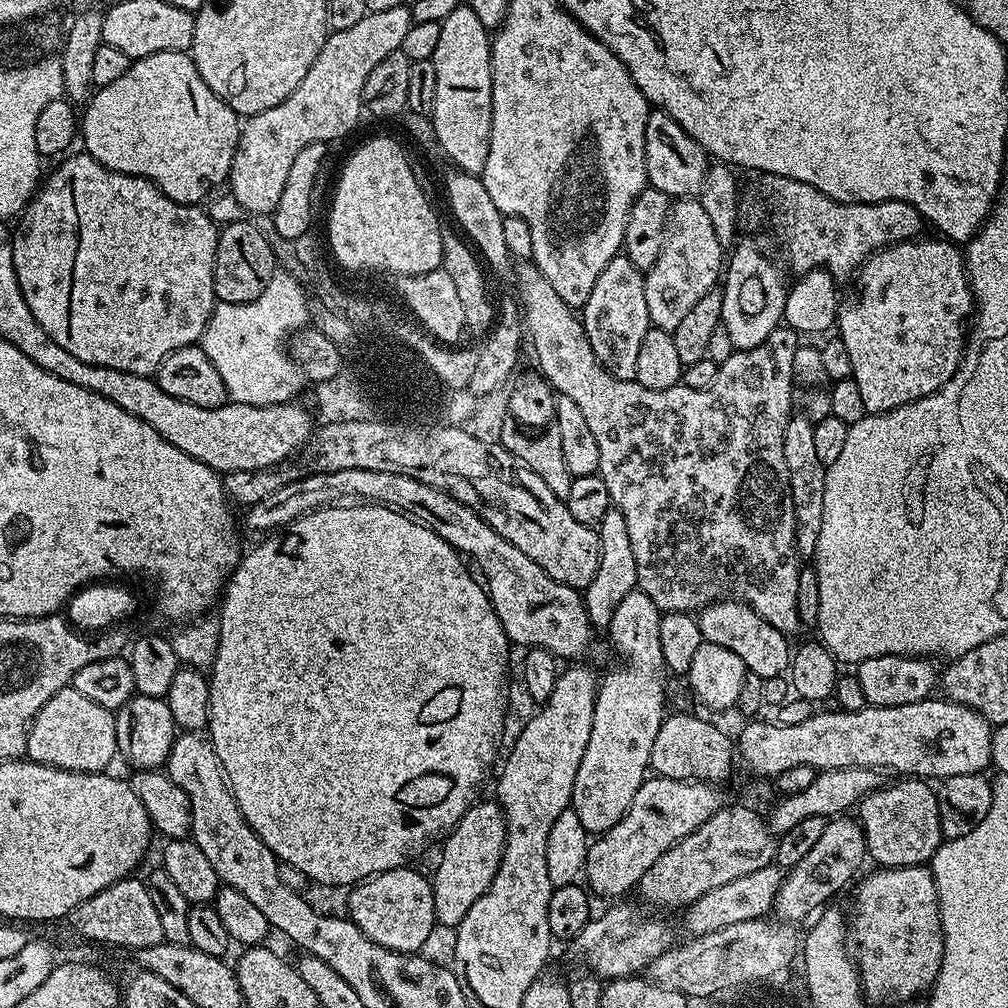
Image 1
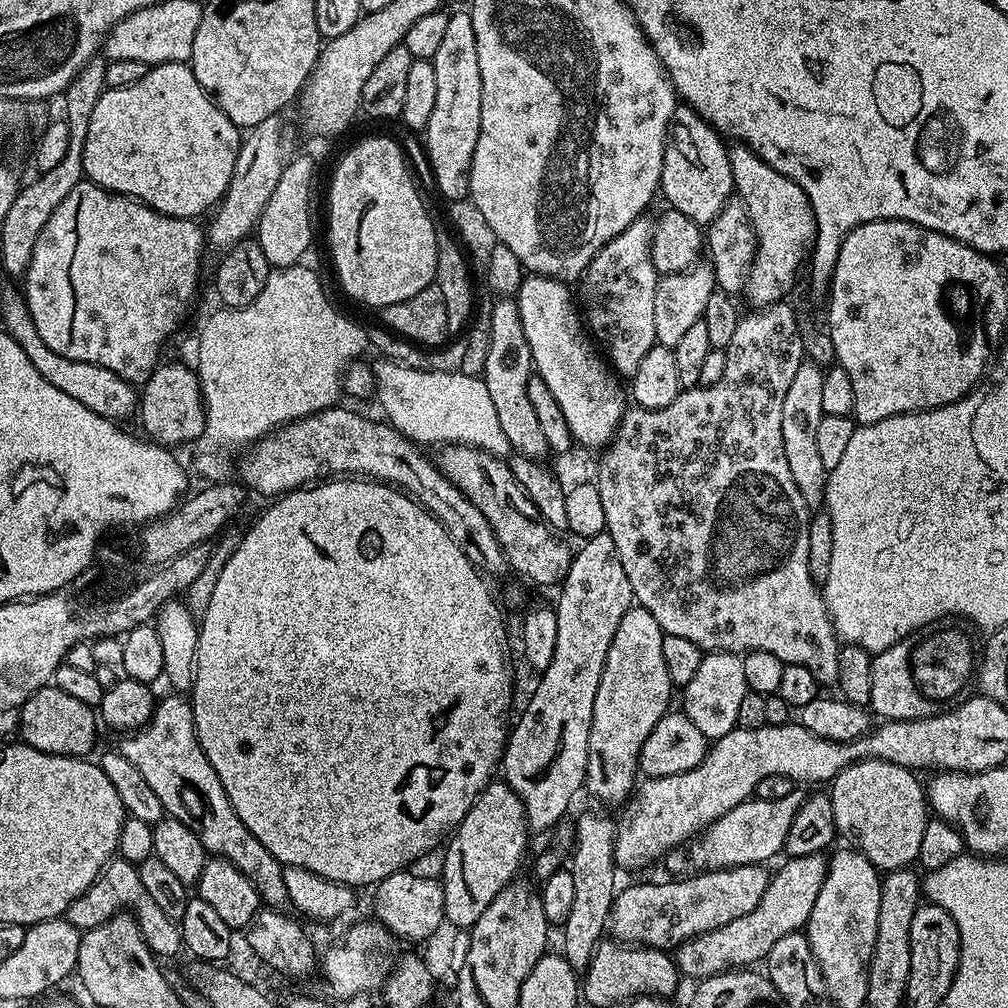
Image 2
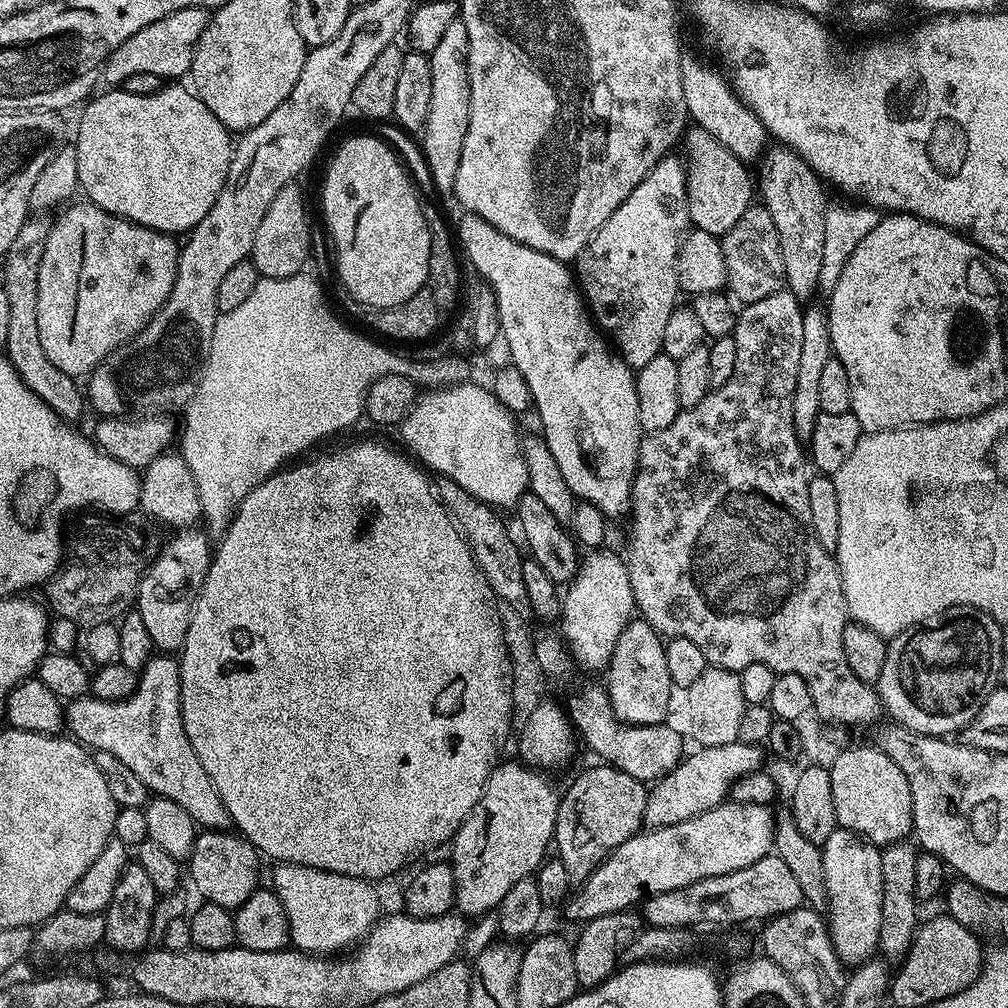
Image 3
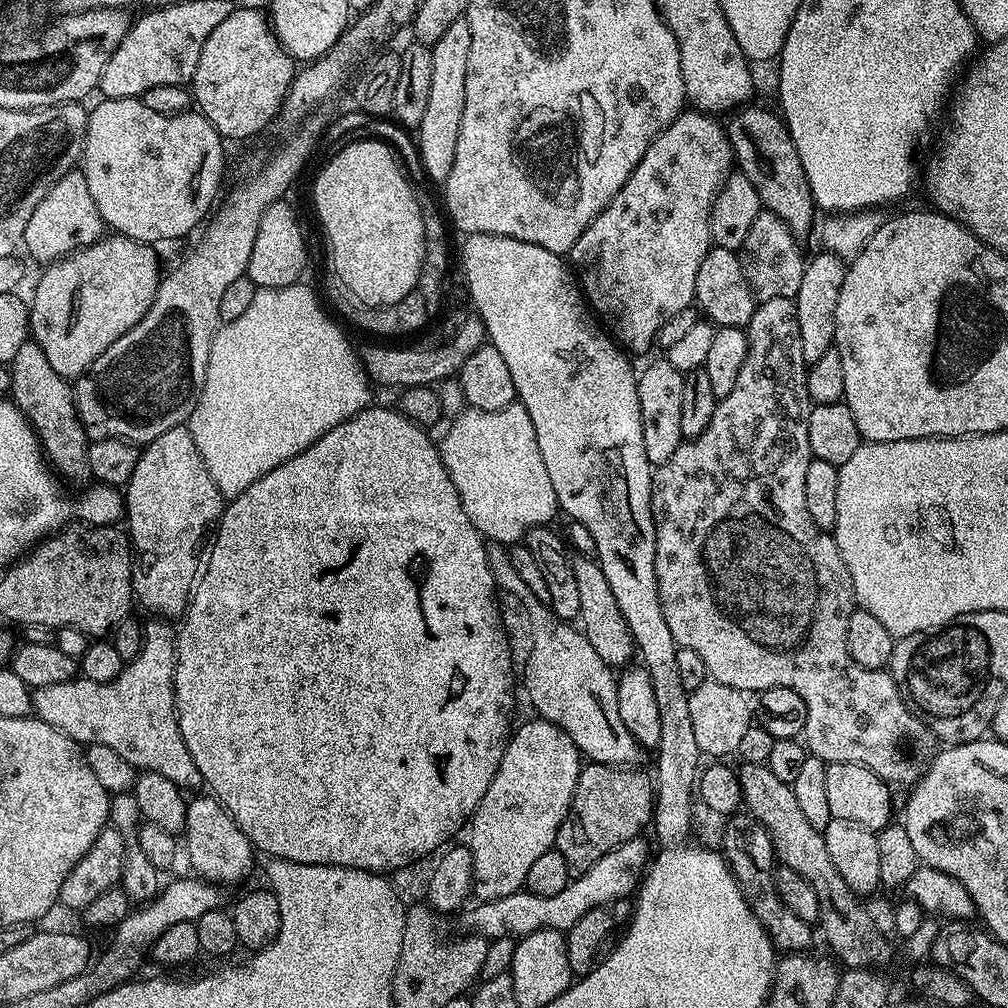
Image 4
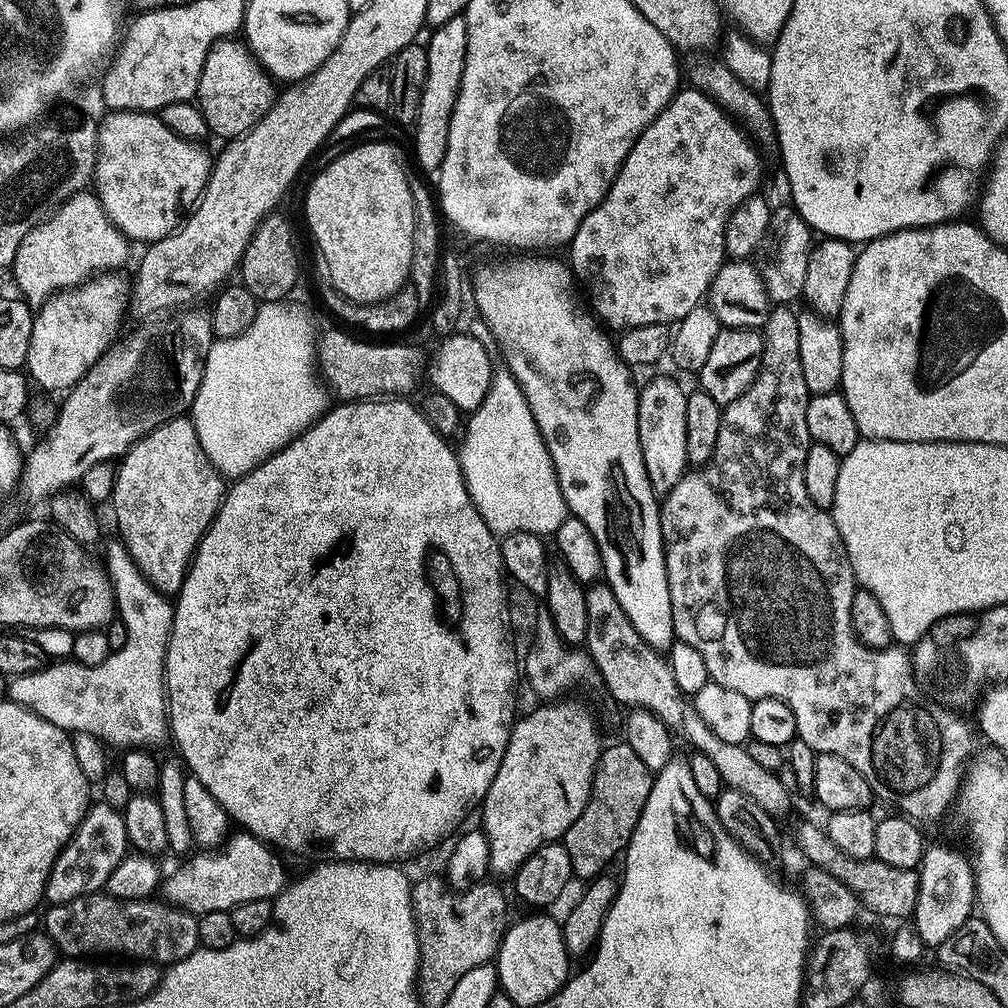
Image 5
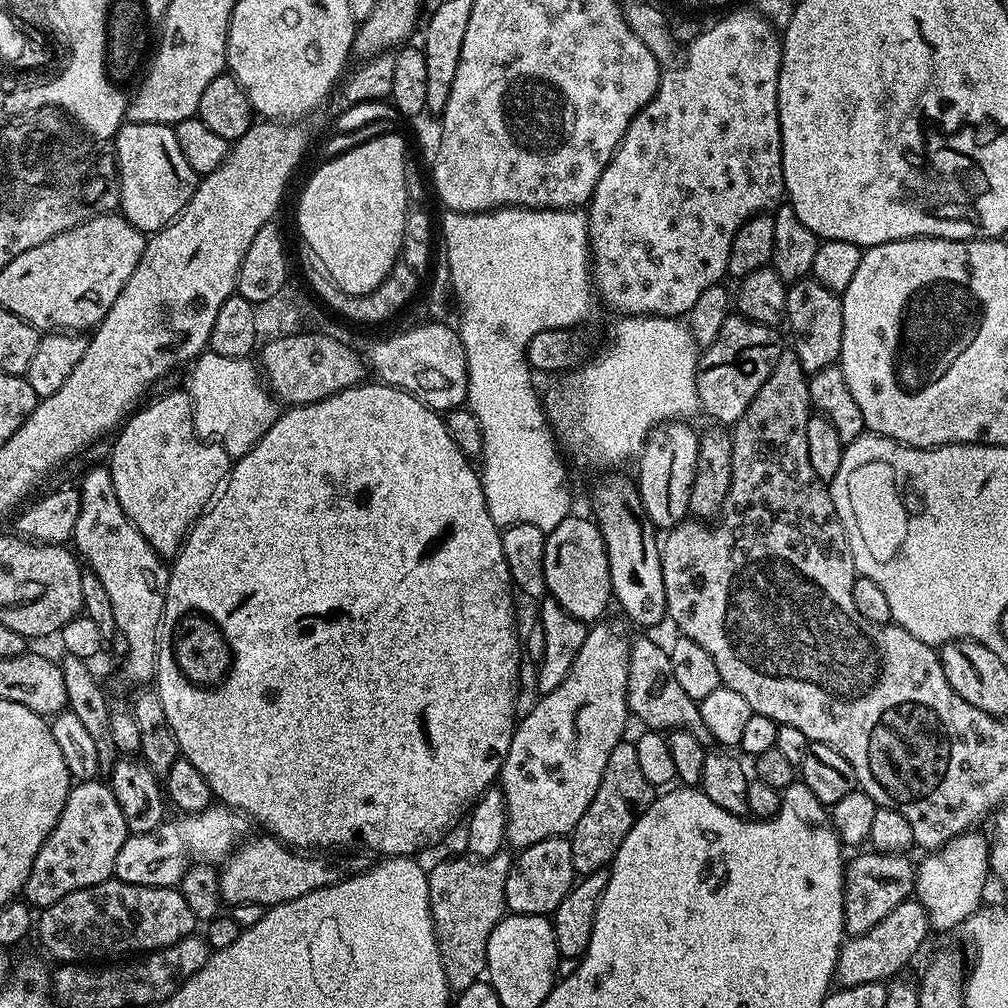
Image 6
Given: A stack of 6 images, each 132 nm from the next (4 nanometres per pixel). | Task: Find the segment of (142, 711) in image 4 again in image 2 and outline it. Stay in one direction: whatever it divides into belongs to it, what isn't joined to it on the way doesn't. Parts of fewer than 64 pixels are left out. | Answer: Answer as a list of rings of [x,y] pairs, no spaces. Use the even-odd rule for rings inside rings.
[[[171,694],[161,699],[152,713],[152,720],[144,728],[125,735],[118,750],[146,778],[150,790],[158,794],[158,802],[162,802],[165,813],[178,822],[190,826],[194,834],[198,834],[198,842],[206,851],[216,858],[230,861],[258,890],[261,901],[267,907],[283,909],[289,903],[288,884],[284,881],[285,865],[275,860],[246,830],[242,818],[234,810],[214,766],[210,766],[210,758],[202,750],[196,737],[196,727],[192,717],[192,705],[183,695]]]

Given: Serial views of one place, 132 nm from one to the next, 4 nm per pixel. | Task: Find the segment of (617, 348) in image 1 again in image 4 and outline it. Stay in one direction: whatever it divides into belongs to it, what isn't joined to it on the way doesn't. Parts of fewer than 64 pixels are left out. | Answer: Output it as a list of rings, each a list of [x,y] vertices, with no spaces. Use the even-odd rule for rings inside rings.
[[[685,110],[681,112],[678,118],[666,130],[654,138],[654,142],[642,154],[638,166],[630,174],[628,181],[618,190],[618,194],[606,207],[599,212],[586,226],[586,230],[576,239],[570,253],[571,263],[576,263],[575,271],[578,273],[578,283],[590,305],[591,311],[602,321],[603,327],[607,329],[613,340],[623,346],[629,353],[644,352],[648,347],[657,343],[657,336],[664,325],[678,310],[686,310],[693,307],[696,298],[696,279],[698,278],[698,266],[702,266],[702,258],[706,258],[708,249],[713,247],[712,242],[712,207],[716,201],[716,195],[724,187],[729,175],[730,169],[734,164],[734,153],[732,144],[728,140],[728,133],[719,124],[715,115],[698,112],[695,110]]]

